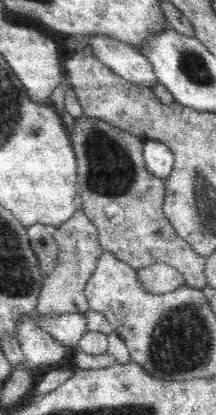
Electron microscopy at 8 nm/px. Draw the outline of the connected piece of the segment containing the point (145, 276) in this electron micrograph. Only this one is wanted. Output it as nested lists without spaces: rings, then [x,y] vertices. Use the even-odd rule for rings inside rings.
[[[157,262],[152,266],[137,269],[141,285],[150,294],[166,294],[185,285],[185,278],[173,266]]]

